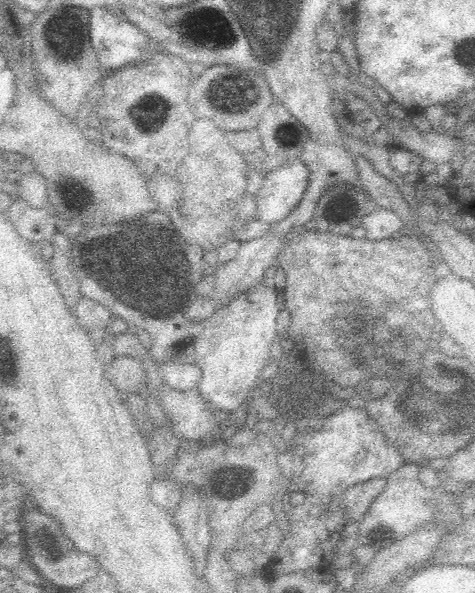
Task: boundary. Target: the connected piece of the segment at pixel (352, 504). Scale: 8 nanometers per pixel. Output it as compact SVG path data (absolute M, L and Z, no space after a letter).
M388 476L382 478L372 478L366 484L356 484L352 488L348 488L342 496L344 500L344 516L348 522L354 520L362 520L362 516L368 512L372 500L382 492L384 484Z

